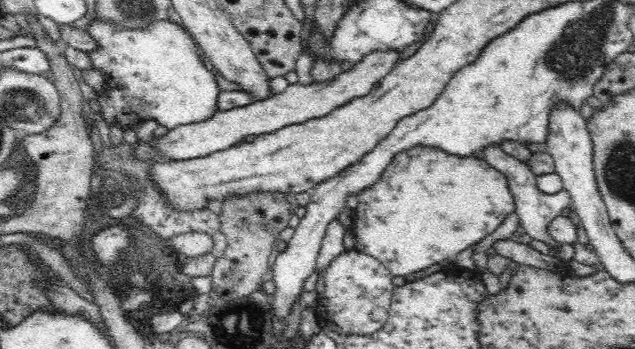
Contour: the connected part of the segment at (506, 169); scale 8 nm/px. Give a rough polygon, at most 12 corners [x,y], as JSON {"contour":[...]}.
{"contour":[[500,144],[484,160],[508,177],[522,229],[552,247],[550,222],[573,211],[566,191],[546,195],[529,166]]}

